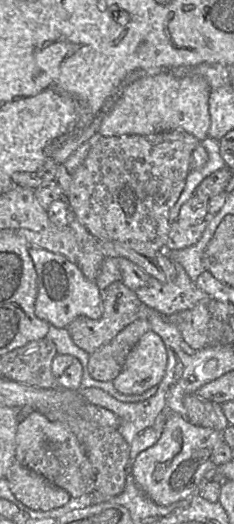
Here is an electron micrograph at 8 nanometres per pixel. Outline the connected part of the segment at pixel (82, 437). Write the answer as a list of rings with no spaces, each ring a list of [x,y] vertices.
[[[55,386],[45,389],[42,405],[36,410],[48,420],[66,425],[84,448],[96,472],[93,489],[94,503],[110,500],[121,494],[125,488],[130,448],[115,428],[102,426],[97,422],[98,406],[88,402],[80,390]]]

